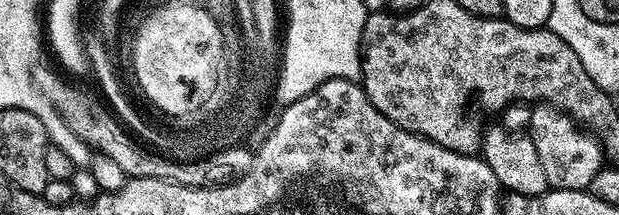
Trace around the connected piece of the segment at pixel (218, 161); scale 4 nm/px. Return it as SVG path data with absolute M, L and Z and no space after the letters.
M56 75L39 76L38 86L58 109L66 125L70 125L71 131L77 137L82 137L84 144L91 147L93 152L110 157L114 165L122 165L122 173L128 179L161 179L187 187L220 187L223 183L235 183L252 167L253 152L247 151L247 146L244 145L222 149L210 157L189 163L180 163L177 159L153 153L147 146L137 142L119 118L107 106L104 108L90 92L79 91L78 88L63 83Z

